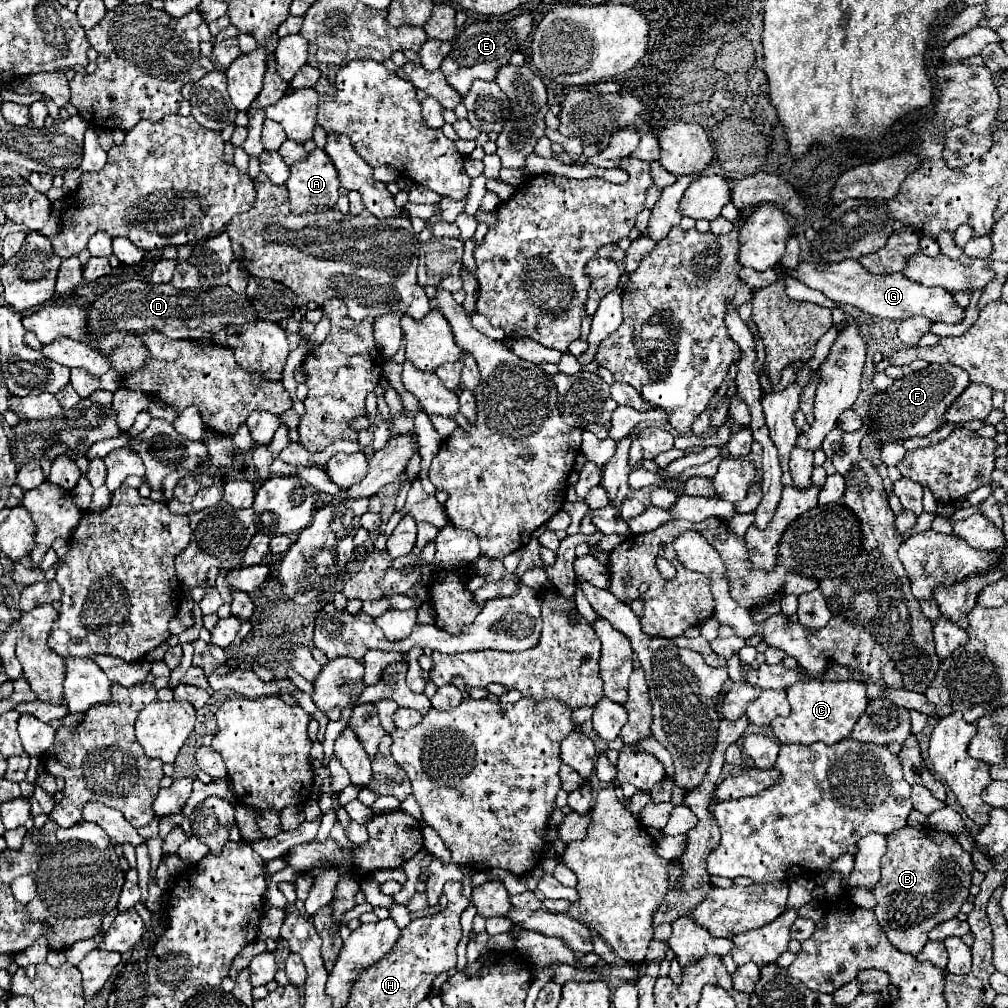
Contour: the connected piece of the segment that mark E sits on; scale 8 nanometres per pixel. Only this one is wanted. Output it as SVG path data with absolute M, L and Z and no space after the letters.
M521 13L511 21L491 19L491 21L467 25L453 39L453 49L451 49L449 57L447 57L447 61L443 61L441 71L445 73L449 85L465 97L475 79L495 81L497 69L507 65L515 51L523 51L523 49L527 49L531 45L533 29L535 29L535 21L533 21L533 15L529 15L529 13Z

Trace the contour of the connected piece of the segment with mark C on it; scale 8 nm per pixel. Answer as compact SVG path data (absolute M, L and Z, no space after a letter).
M799 681L787 689L787 699L791 705L789 717L777 717L771 723L771 729L779 743L791 745L813 745L817 741L835 745L841 739L847 739L853 731L855 721L863 715L867 707L865 683L859 681Z

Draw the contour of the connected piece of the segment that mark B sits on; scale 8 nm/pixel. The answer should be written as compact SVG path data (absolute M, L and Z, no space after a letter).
M903 827L887 835L887 853L881 857L881 881L873 889L873 895L879 901L875 907L875 915L879 925L887 933L887 939L903 953L917 955L927 943L927 933L935 925L953 919L961 911L961 905L967 901L973 861L957 861L961 855L965 853L951 833L939 833L931 827Z

